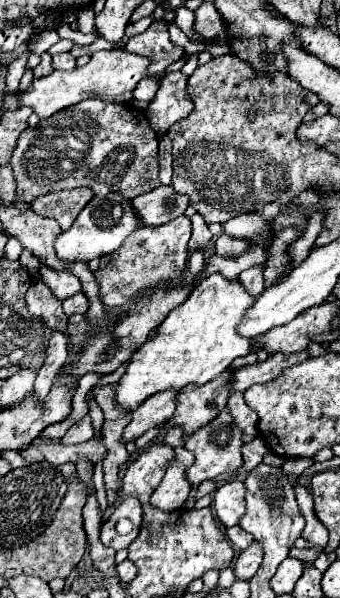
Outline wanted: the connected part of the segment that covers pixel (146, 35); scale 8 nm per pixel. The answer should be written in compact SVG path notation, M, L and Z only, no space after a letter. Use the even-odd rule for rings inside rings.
M165 21L151 23L143 33L131 37L125 49L129 53L139 53L151 59L151 67L147 71L149 77L159 77L167 65L181 59L183 55L183 49L171 43Z

